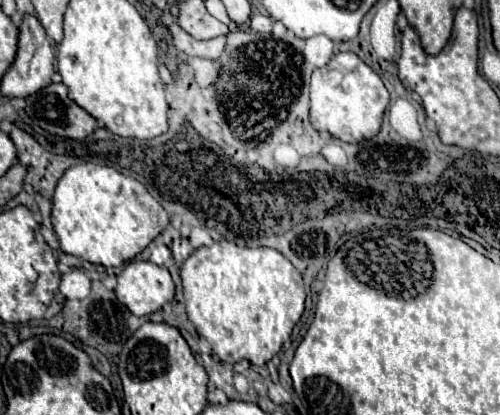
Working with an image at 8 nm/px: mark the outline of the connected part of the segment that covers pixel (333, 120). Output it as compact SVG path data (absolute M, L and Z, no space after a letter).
M336 53L324 67L312 73L310 83L310 123L316 131L326 131L346 143L372 139L380 131L390 95L382 79L354 53Z

